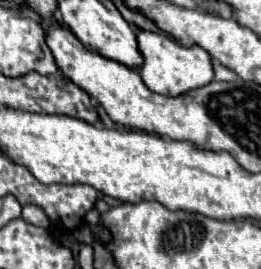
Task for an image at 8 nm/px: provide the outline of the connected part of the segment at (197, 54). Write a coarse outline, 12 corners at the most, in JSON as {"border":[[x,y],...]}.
{"border":[[137,33],[145,85],[179,97],[213,81],[211,55]]}

